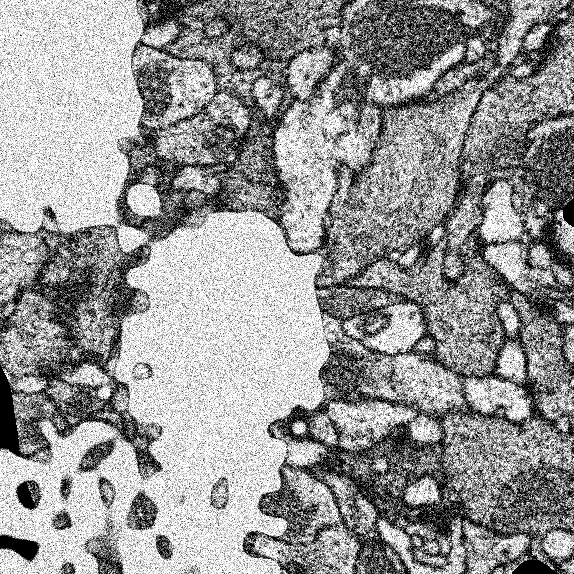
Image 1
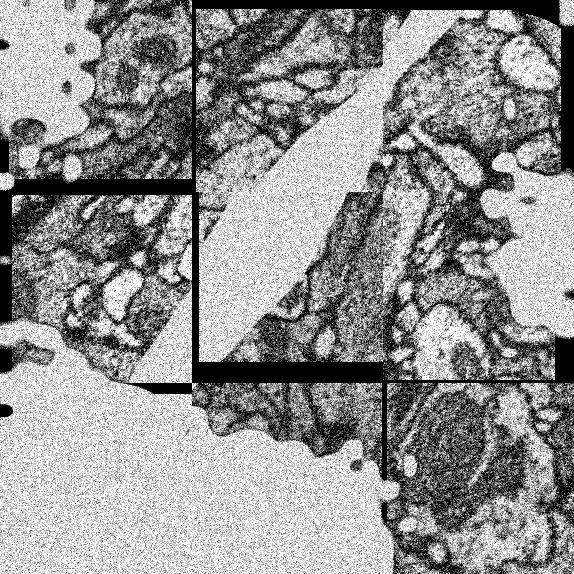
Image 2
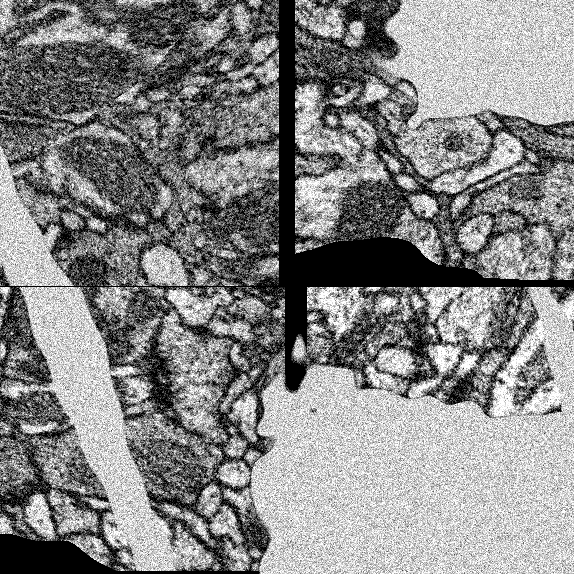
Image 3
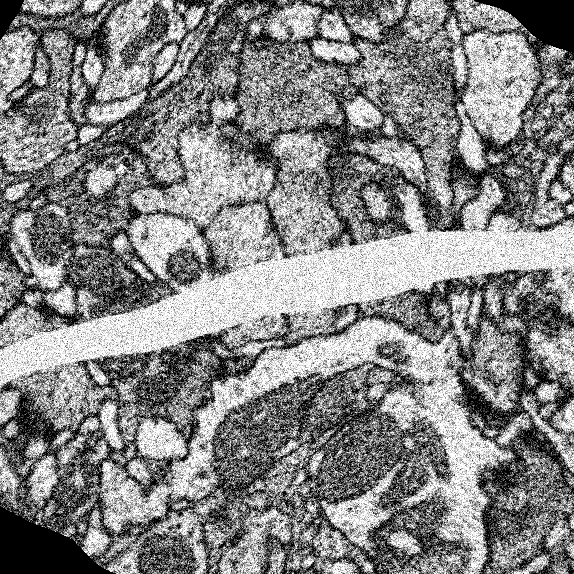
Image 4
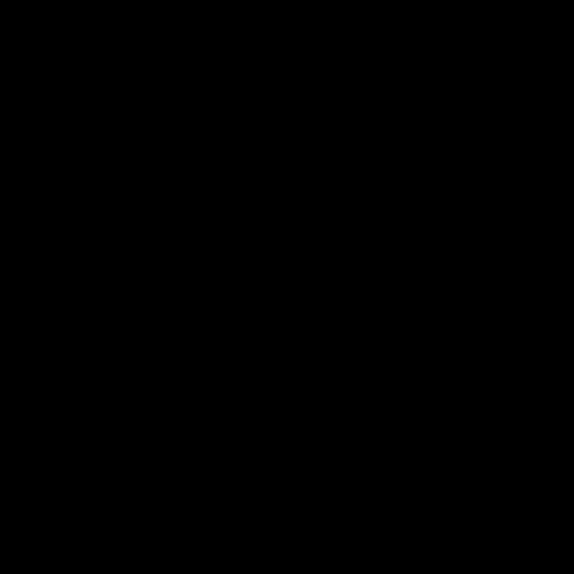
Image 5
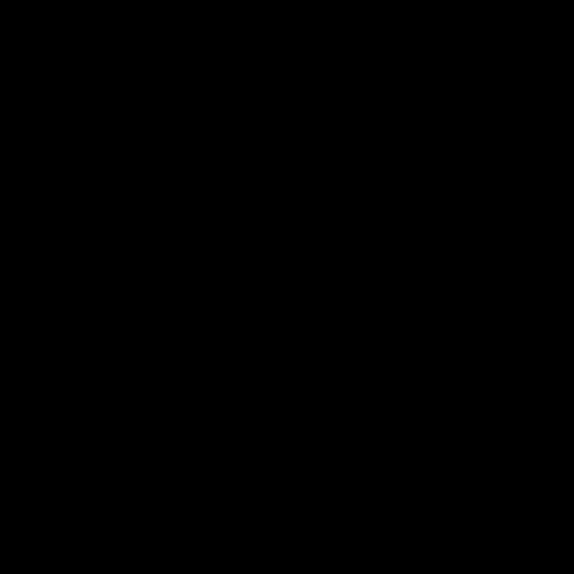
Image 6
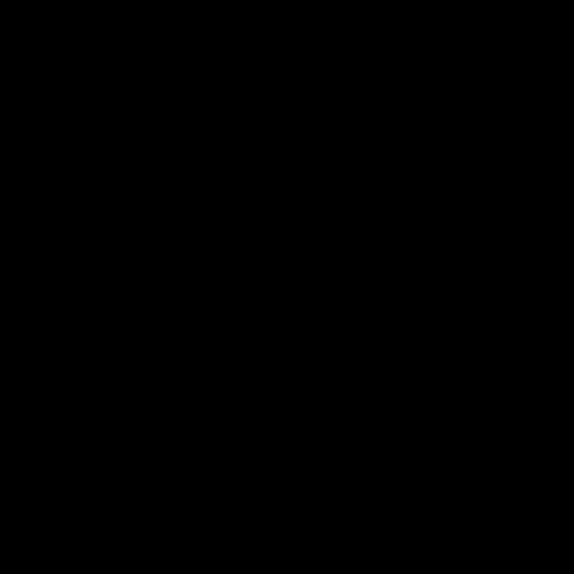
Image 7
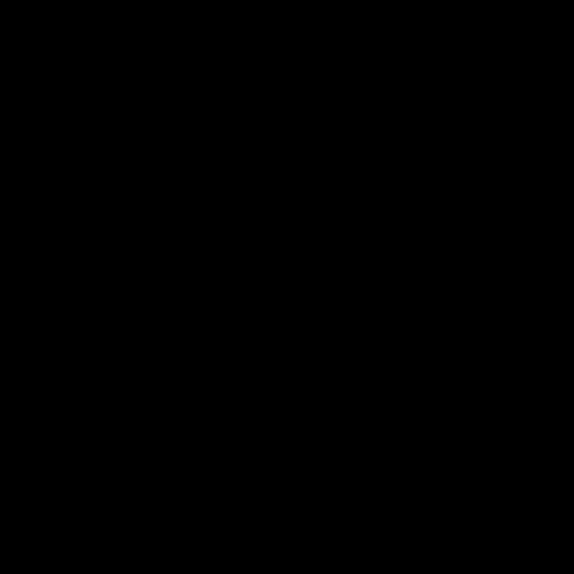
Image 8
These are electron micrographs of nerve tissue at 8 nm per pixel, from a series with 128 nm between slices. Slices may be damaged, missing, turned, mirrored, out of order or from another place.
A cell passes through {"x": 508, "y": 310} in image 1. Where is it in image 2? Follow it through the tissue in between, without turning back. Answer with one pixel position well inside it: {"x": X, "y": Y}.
{"x": 121, "y": 337}

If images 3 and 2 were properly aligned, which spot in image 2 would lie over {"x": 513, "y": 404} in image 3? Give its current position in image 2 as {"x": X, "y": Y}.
{"x": 442, "y": 321}

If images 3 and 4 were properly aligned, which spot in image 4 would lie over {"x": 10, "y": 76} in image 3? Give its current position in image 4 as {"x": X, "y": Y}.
{"x": 381, "y": 432}

